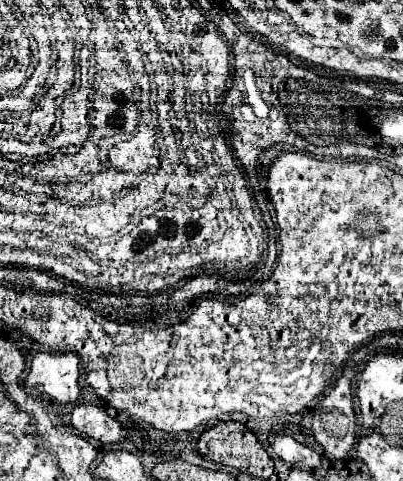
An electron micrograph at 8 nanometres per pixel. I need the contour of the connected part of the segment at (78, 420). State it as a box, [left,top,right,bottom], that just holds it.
[71,404,125,444]

